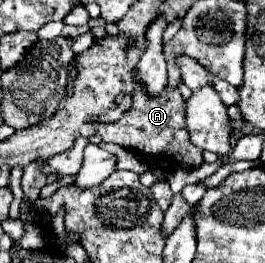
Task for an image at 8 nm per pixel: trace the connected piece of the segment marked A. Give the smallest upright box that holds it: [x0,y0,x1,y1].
[96,74,204,170]

